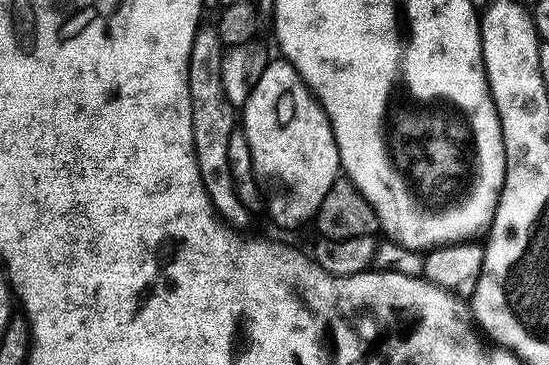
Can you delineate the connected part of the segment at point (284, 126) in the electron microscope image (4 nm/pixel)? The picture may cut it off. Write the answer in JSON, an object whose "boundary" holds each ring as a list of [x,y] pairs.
{"boundary":[[[283,59],[269,60],[258,83],[254,83],[254,91],[250,91],[242,106],[242,131],[246,135],[250,151],[252,176],[255,184],[260,184],[260,189],[264,192],[269,219],[284,229],[292,229],[303,221],[311,222],[322,199],[326,199],[326,191],[330,191],[332,184],[341,176],[340,152],[324,108],[312,96],[312,90],[304,84],[304,78],[293,67],[292,62]]]}

